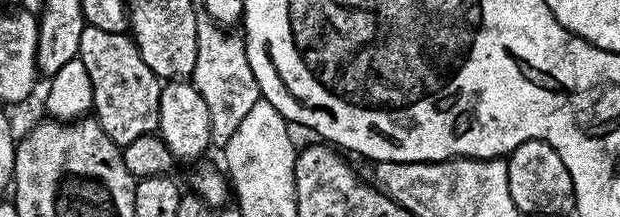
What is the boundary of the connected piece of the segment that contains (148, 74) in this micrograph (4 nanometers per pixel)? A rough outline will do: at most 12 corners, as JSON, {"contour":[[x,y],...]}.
{"contour":[[87,25],[93,116],[123,147],[157,130],[162,85],[126,33]]}

